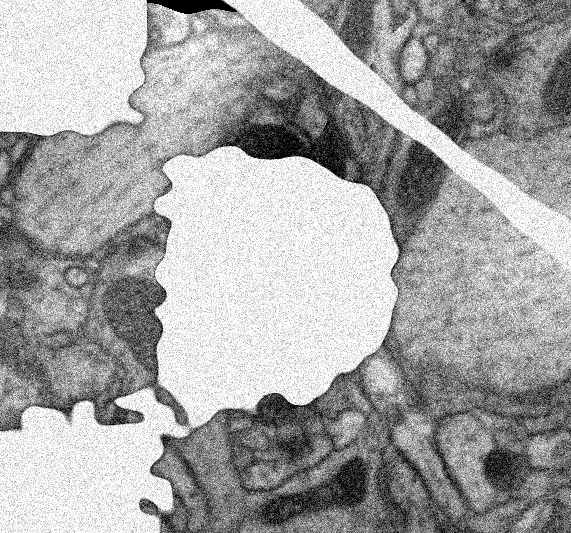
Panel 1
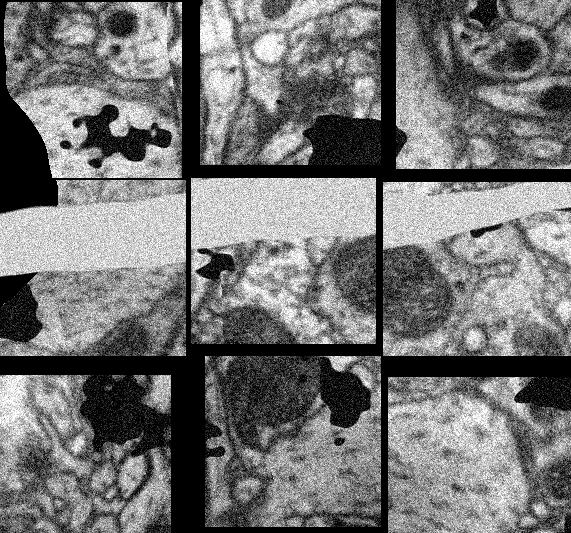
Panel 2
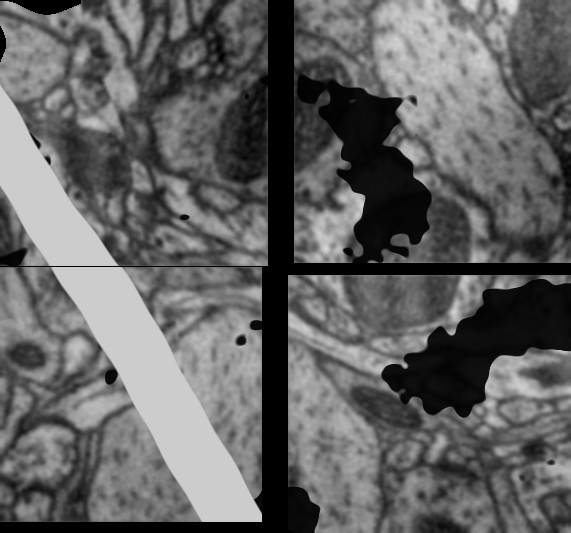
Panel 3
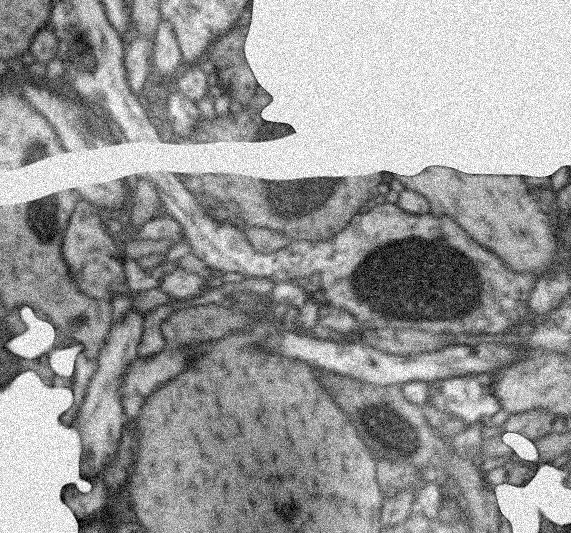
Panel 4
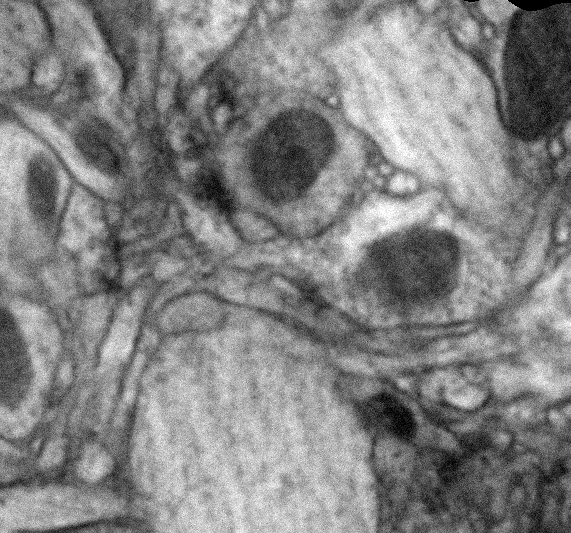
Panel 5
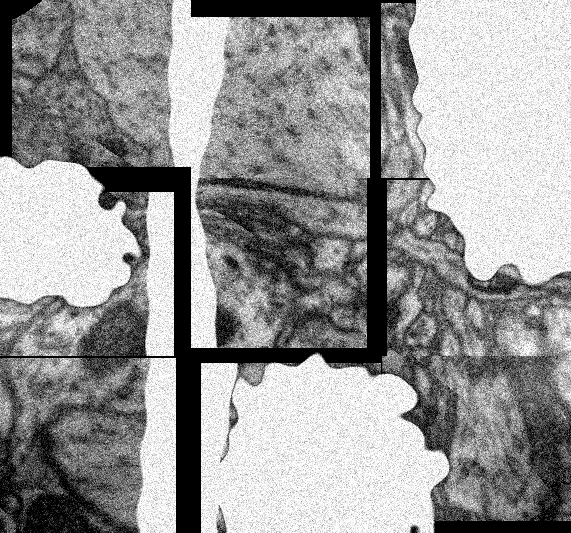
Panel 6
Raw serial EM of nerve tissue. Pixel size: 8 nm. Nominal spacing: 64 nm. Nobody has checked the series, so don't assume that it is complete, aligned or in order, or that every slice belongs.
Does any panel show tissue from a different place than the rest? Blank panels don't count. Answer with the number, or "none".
none

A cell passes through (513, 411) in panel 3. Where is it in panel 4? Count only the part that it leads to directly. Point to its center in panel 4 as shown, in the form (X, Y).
(527, 426)

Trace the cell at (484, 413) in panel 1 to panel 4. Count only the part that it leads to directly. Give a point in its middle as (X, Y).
(92, 441)

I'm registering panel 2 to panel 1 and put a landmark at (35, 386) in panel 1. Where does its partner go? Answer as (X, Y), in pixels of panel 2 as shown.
(534, 233)

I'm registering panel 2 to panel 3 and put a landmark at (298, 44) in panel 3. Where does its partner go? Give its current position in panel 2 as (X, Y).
(466, 275)

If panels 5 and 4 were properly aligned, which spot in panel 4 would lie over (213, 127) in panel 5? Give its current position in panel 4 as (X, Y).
(218, 120)

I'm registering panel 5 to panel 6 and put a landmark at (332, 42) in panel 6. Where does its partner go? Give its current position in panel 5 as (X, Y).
(156, 443)

